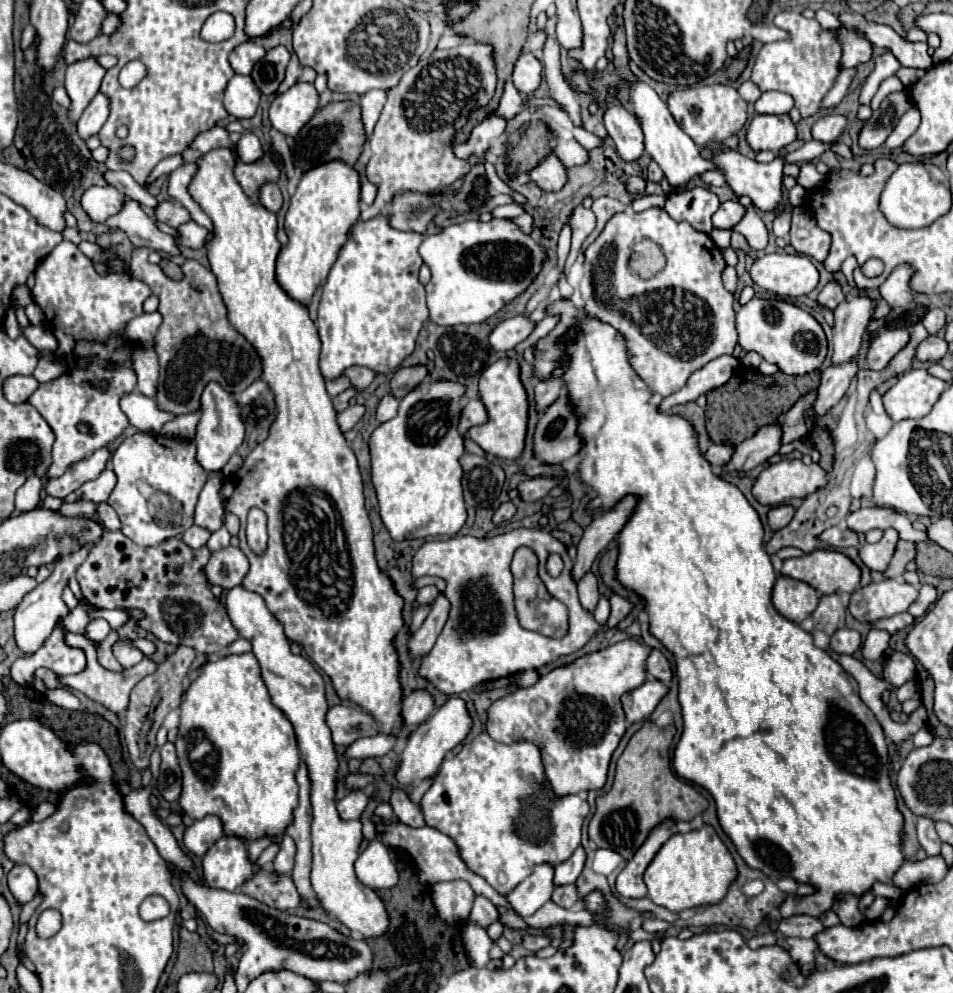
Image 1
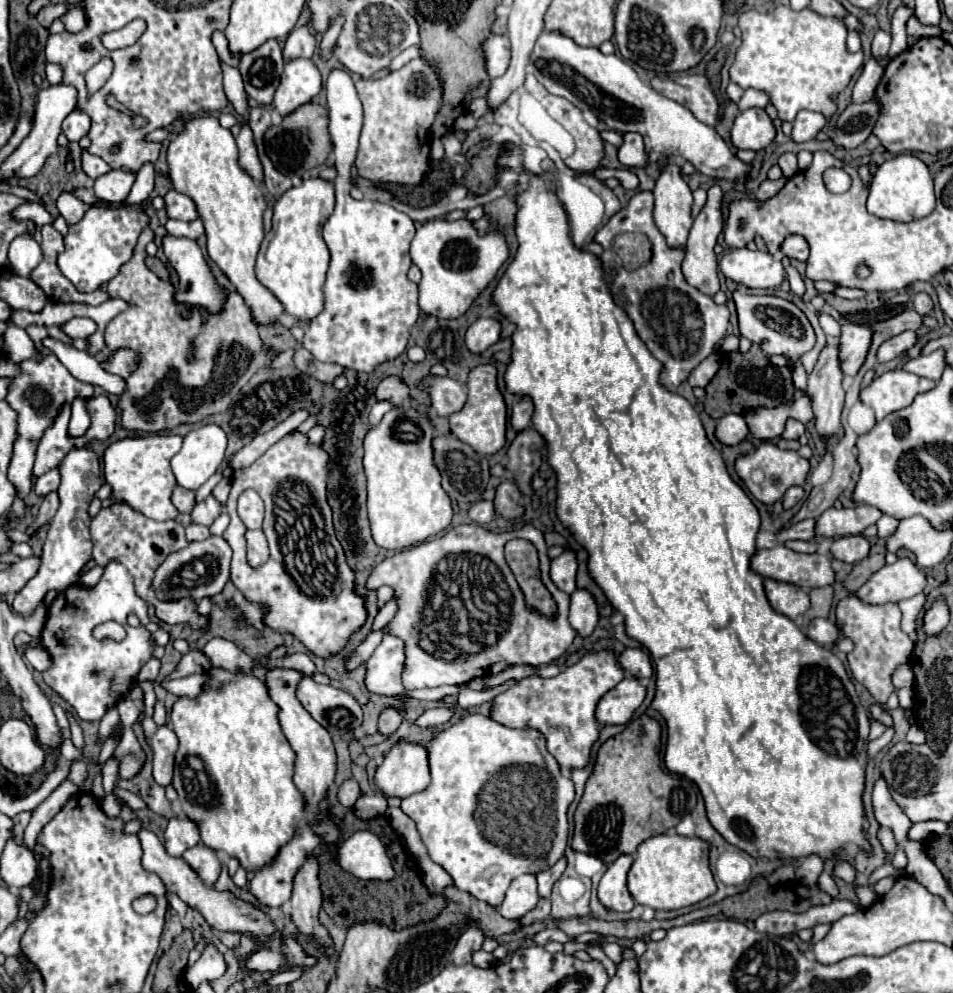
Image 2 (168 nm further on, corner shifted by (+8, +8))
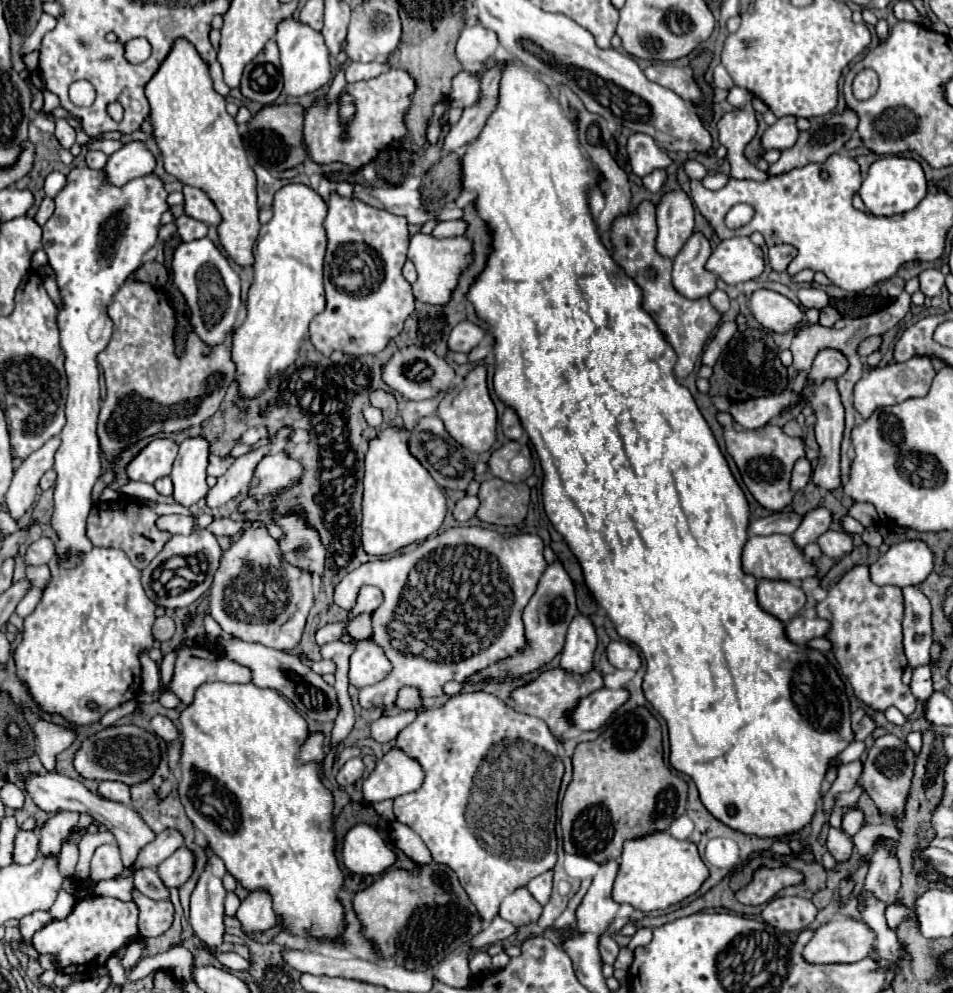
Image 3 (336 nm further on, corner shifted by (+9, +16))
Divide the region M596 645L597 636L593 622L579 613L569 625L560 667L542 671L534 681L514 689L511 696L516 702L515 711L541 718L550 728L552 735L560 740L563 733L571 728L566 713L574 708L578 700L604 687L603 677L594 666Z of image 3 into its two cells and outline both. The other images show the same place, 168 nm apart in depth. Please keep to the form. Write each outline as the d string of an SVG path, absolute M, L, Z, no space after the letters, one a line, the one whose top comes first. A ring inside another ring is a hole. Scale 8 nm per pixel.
M578 614L569 625L564 648L560 658L560 668L573 674L587 674L595 669L594 650L597 636L593 622L583 614Z
M559 667L542 671L534 681L530 681L530 683L514 689L511 696L516 702L515 711L541 718L541 720L546 722L548 728L550 728L552 735L560 740L563 733L571 728L571 723L569 723L565 716L566 713L574 708L578 700L603 687L603 677L595 669L581 675L573 674L573 672L562 670Z

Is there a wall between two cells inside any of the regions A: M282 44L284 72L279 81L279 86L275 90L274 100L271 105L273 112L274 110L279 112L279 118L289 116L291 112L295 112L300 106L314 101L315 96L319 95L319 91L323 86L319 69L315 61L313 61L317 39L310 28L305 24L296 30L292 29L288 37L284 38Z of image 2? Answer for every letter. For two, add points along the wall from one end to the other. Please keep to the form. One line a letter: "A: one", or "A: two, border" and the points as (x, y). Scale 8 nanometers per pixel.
A: two, border (312, 60), (310, 58), (297, 57), (284, 63)

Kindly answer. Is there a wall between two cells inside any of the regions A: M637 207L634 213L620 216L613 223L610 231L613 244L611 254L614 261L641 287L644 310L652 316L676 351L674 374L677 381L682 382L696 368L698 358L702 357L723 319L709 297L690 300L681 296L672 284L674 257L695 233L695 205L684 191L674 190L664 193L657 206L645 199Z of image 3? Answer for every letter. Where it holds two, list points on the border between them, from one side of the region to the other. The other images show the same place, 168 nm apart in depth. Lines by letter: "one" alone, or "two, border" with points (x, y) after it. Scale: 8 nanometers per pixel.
A: two, border (655, 206), (655, 249), (672, 261)

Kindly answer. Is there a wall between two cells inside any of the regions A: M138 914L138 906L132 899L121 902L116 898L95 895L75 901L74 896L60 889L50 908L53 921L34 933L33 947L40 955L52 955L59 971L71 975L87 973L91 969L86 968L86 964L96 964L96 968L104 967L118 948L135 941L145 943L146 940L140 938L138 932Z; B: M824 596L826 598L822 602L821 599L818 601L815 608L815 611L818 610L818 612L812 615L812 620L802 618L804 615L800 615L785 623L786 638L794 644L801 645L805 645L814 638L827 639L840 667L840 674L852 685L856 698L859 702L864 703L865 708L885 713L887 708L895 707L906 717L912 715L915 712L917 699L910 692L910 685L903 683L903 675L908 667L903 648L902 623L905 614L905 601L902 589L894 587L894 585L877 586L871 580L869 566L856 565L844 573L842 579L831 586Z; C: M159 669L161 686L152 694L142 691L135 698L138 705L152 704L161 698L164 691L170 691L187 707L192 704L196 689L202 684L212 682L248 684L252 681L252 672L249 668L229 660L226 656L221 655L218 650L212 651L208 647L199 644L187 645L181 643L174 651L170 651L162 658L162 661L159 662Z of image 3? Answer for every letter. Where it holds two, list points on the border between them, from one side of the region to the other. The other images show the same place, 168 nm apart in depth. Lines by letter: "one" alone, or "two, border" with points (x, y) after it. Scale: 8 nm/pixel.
A: two, border (75, 901), (69, 914), (64, 919), (53, 921)
B: two, border (815, 615), (824, 618), (829, 624), (823, 636)
C: two, border (175, 650), (173, 672), (169, 682), (167, 684), (161, 683)

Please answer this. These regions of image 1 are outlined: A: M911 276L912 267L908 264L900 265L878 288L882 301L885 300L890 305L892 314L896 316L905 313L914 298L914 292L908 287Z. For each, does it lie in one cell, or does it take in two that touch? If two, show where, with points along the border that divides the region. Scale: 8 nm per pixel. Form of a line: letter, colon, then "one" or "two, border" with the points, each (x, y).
A: one

